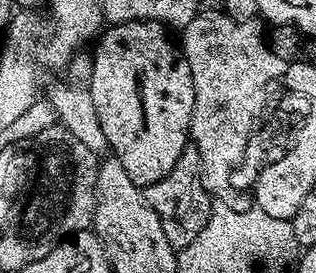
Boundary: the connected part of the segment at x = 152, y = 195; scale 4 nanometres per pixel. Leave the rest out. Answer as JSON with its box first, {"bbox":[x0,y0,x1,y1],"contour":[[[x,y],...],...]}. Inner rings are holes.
{"bbox":[144,145,212,252],"contour":[[[187,145],[182,150],[180,161],[176,161],[176,165],[172,165],[168,177],[148,185],[144,188],[144,194],[146,196],[146,204],[154,210],[156,217],[160,217],[160,226],[164,228],[164,237],[168,237],[168,245],[172,245],[175,252],[180,252],[188,245],[192,245],[192,241],[196,241],[196,237],[200,237],[200,229],[204,229],[204,225],[208,225],[208,217],[212,210],[212,197],[202,184],[200,153],[192,145]]]}

